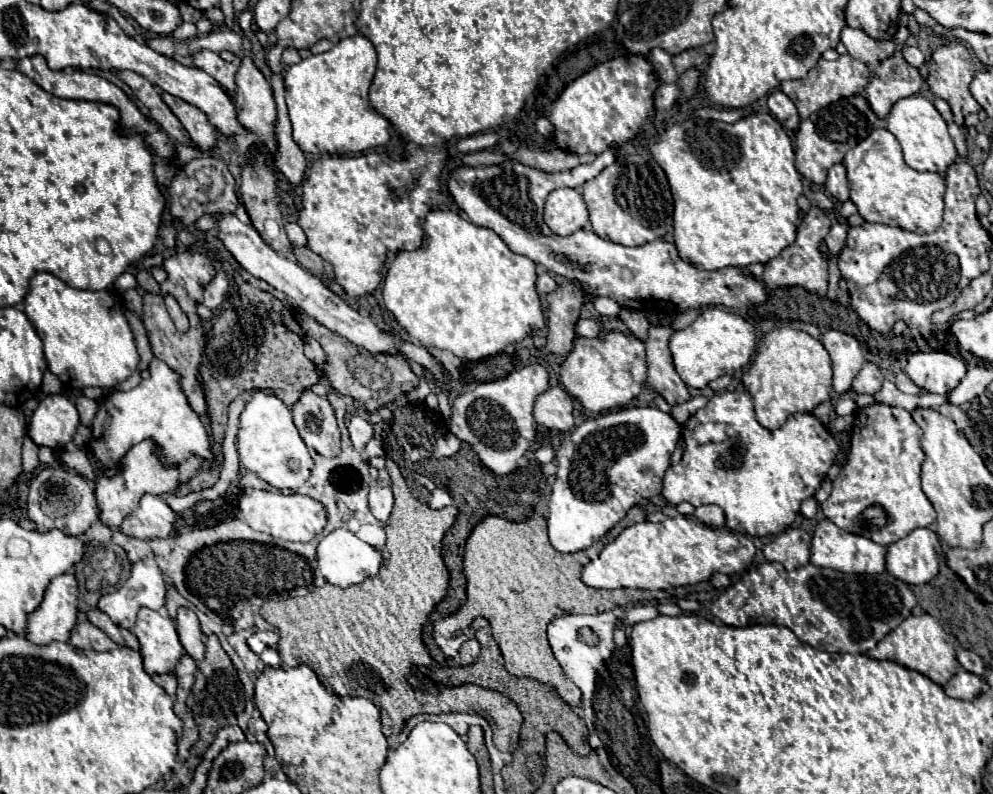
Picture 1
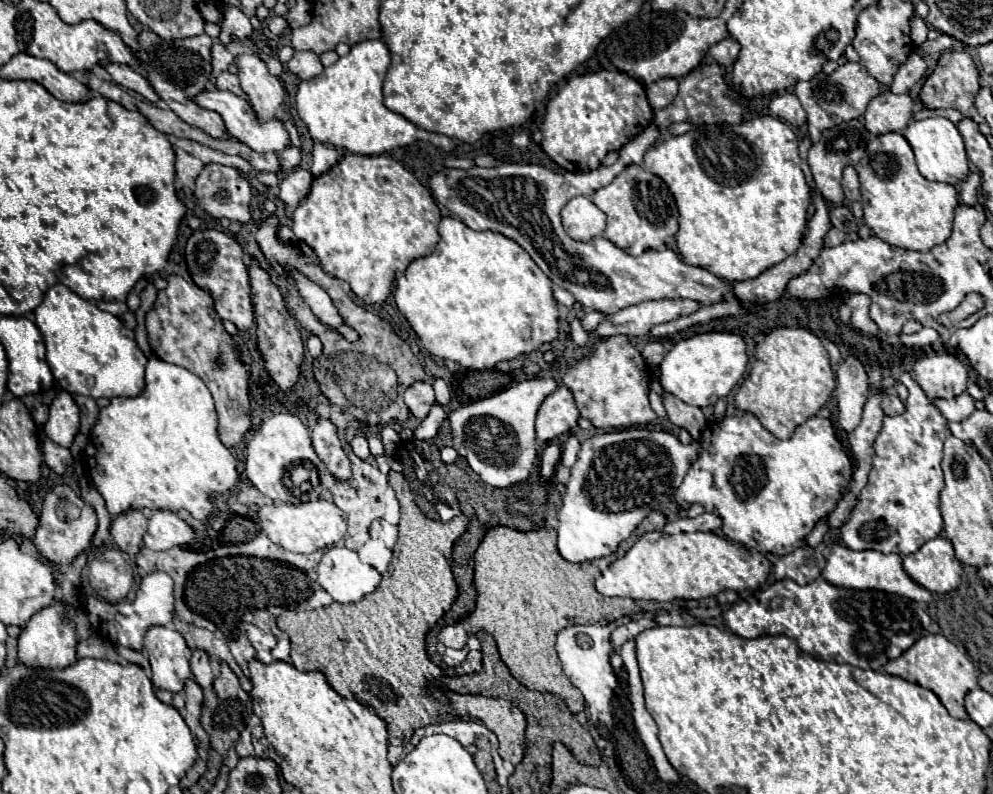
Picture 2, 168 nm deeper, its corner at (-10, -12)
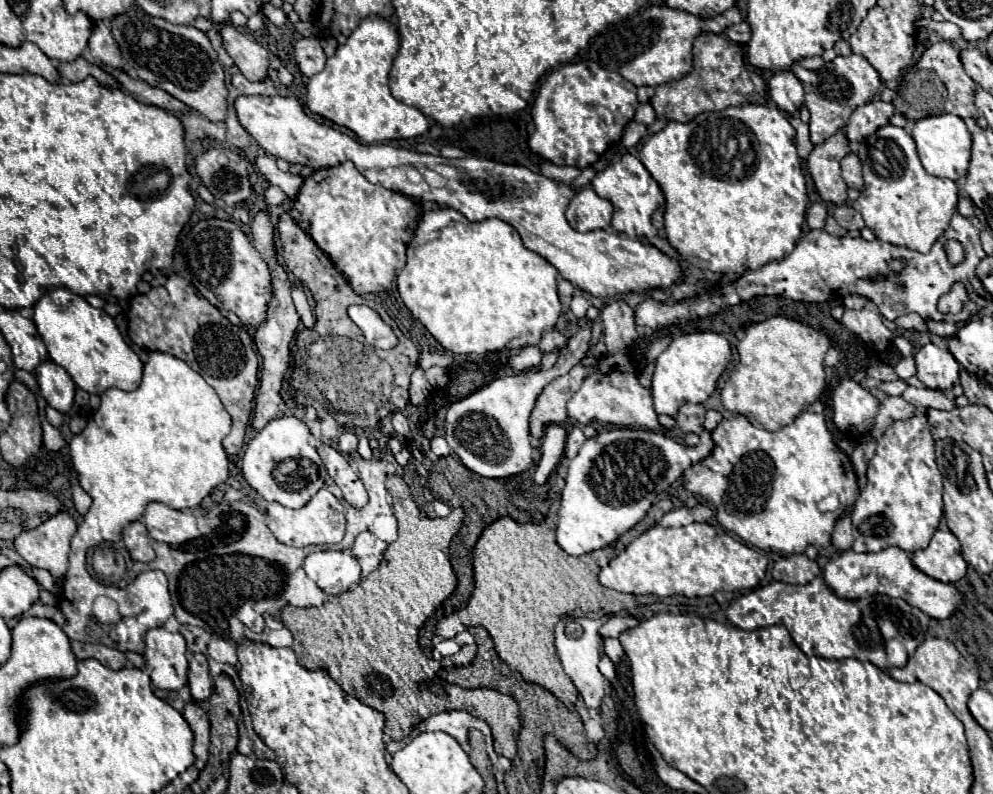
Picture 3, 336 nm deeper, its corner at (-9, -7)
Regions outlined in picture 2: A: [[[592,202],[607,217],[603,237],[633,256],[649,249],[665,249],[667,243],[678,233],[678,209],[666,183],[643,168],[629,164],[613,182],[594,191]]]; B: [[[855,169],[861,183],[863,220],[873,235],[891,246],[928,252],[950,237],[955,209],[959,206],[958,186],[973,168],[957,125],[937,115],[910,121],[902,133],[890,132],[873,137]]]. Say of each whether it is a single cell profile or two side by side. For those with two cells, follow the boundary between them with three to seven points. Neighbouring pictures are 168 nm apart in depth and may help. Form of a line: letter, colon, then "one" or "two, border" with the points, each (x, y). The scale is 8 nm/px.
A: one
B: two, border (902, 133), (913, 152), (917, 169), (927, 179), (957, 186)

